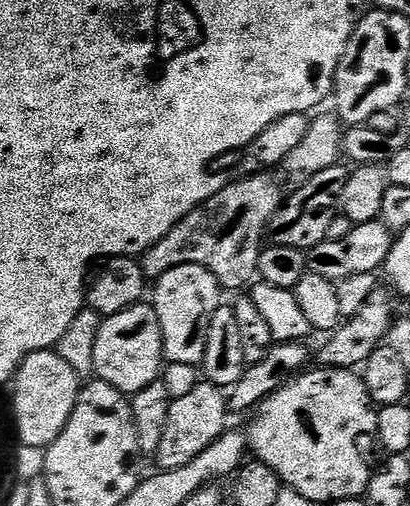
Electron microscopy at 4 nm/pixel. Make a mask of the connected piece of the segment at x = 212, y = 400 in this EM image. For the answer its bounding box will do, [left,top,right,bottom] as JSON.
[158,383,229,470]

